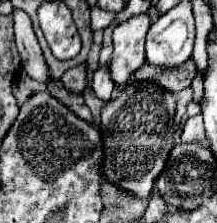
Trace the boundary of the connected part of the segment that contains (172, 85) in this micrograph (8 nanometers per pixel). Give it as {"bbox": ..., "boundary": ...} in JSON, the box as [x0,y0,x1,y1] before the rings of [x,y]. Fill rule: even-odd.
{"bbox":[125,59,197,93],"boundary":[[[193,59],[177,67],[155,67],[155,65],[145,63],[139,71],[131,75],[131,79],[125,85],[133,85],[139,81],[151,81],[151,83],[157,83],[159,87],[163,85],[163,89],[169,89],[171,93],[177,93],[191,85],[191,79],[195,77],[195,73],[197,69],[195,69]]]}

